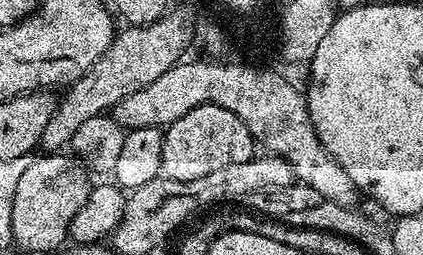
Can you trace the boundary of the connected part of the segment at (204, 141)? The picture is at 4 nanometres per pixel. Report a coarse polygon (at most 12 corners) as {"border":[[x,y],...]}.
{"border":[[215,104],[164,127],[161,174],[171,180],[243,164],[247,124]]}

